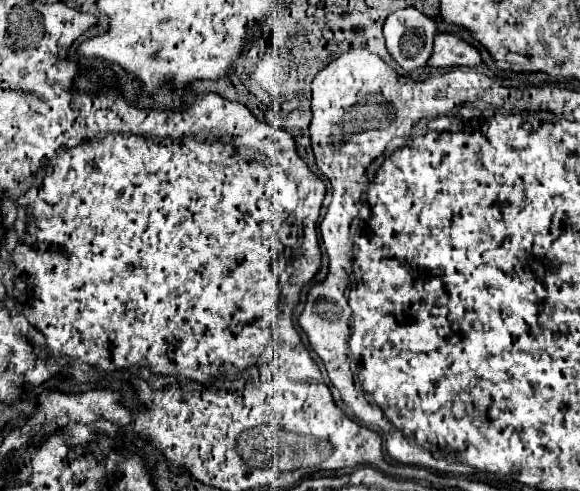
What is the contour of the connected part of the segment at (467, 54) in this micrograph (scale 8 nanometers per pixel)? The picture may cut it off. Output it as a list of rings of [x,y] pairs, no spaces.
[[[436,34],[430,60],[426,62],[428,68],[454,68],[454,66],[474,68],[478,64],[480,64],[478,50],[452,34]]]

